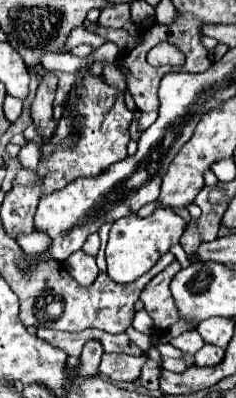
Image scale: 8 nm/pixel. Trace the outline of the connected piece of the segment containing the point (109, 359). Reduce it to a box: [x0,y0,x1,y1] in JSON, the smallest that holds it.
[99,354,149,382]

